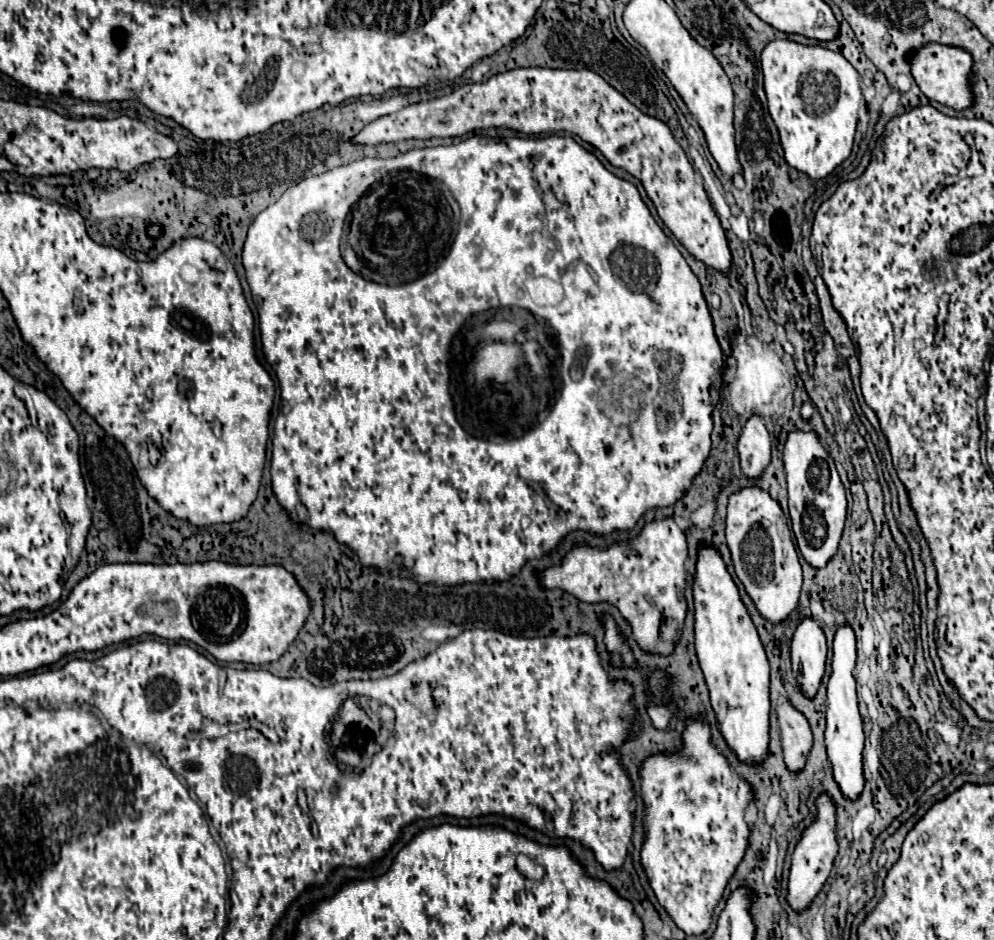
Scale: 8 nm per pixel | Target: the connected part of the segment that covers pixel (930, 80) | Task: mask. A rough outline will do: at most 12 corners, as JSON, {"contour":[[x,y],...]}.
{"contour":[[924,43],[910,57],[920,91],[946,107],[974,105],[974,59]]}

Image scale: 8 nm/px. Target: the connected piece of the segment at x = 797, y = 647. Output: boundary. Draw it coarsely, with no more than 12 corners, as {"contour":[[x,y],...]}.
{"contour":[[804,617],[792,637],[792,669],[814,697],[826,667],[822,627]]}

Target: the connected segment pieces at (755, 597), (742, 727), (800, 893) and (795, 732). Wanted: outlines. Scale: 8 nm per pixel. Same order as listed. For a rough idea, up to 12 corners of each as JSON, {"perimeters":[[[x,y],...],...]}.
{"perimeters":[[[732,493],[726,541],[760,615],[798,605],[802,567],[778,501]],[[698,549],[696,653],[740,761],[768,753],[768,659],[720,551]],[[836,805],[816,817],[792,853],[786,901],[808,909],[838,855]],[[786,699],[776,707],[784,761],[804,767],[812,747],[806,717]]]}

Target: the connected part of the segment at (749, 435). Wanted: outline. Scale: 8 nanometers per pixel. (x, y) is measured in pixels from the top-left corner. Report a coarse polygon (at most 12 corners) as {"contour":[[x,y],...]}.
{"contour":[[752,415],[738,437],[740,467],[760,477],[770,463],[770,435]]}

